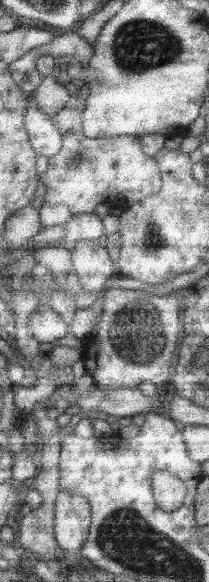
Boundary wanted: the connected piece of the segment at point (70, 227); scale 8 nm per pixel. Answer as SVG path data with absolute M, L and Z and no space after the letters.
M83 213L75 215L65 225L65 239L59 245L67 247L73 253L79 241L99 241L101 235L103 235L103 217L95 213Z

